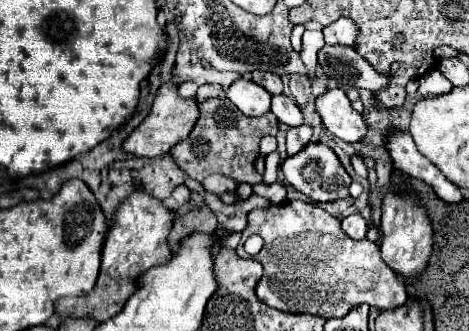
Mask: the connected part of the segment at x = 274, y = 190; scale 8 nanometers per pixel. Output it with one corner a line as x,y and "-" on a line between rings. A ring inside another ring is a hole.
257,183
257,185
253,185
253,191
255,191
255,195
263,195
263,197
271,199
275,205
283,203
283,199
287,195
283,183
271,183
271,185
269,183

